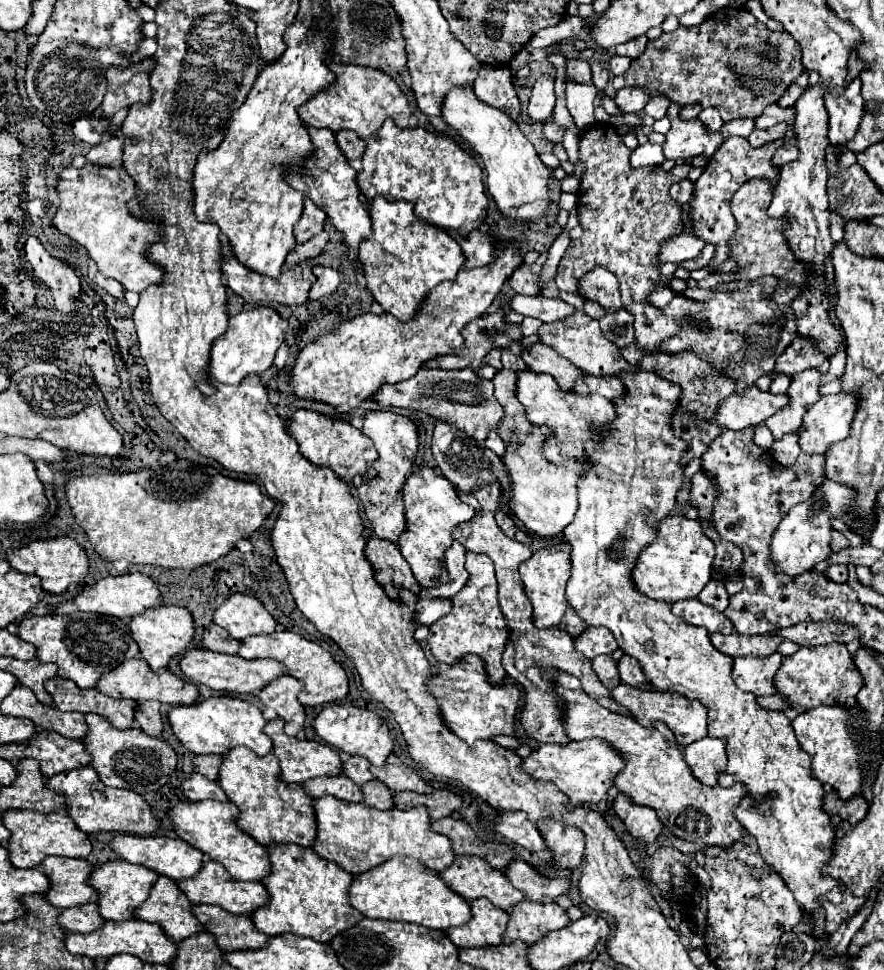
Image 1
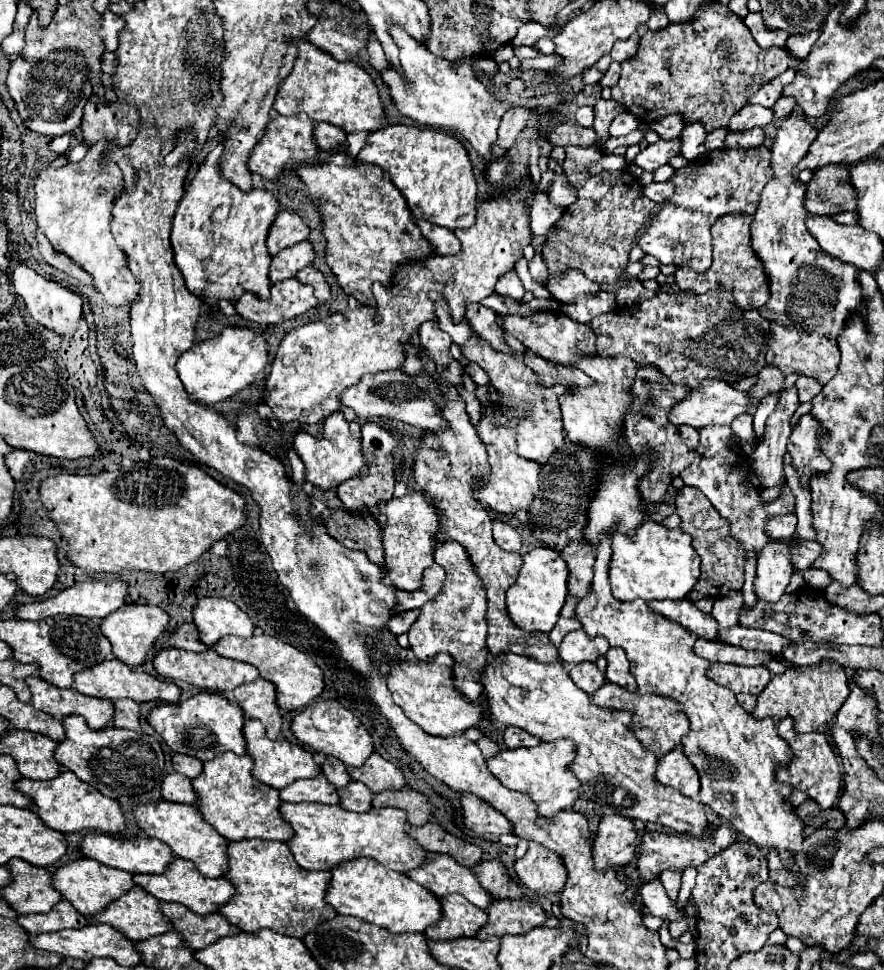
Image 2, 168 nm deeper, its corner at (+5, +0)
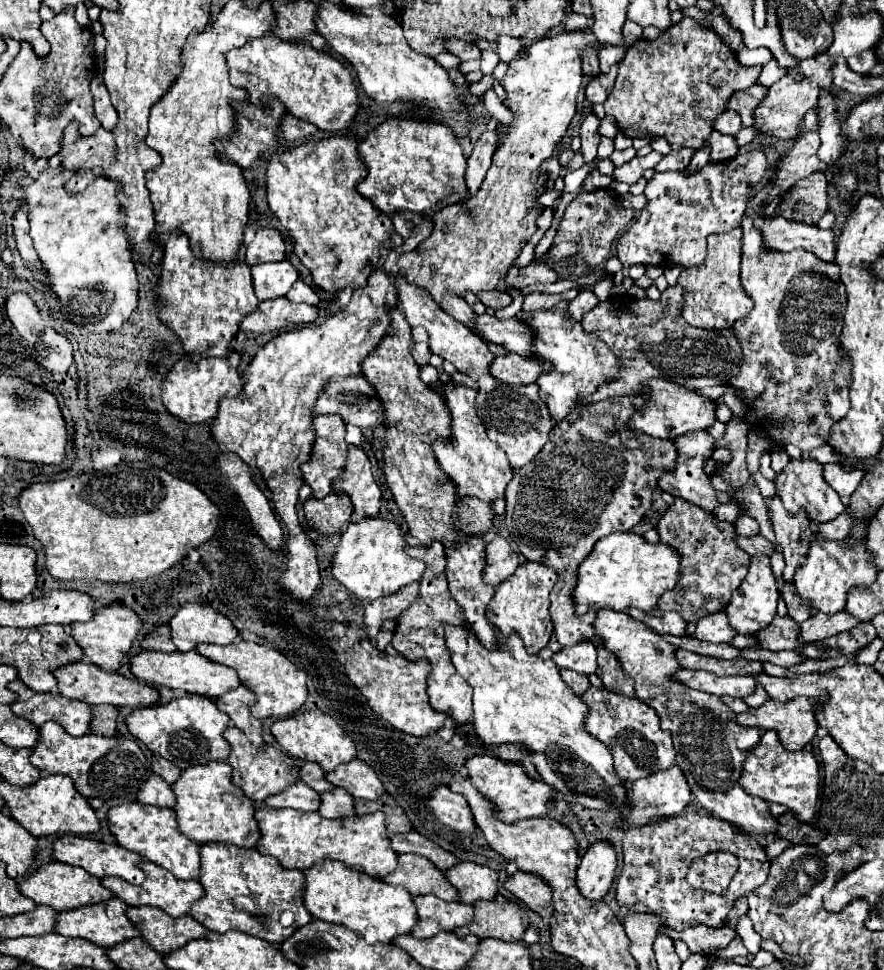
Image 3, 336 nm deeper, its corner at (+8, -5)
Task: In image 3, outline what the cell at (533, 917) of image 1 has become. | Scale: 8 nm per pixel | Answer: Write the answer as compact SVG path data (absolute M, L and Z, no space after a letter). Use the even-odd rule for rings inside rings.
M495 898L491 902L475 902L475 918L467 926L469 934L483 938L501 938L505 942L521 940L529 928L527 914L511 900Z

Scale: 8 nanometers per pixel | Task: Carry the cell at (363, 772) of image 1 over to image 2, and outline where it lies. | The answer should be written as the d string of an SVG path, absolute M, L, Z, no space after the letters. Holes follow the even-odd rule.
M326 757L326 761L320 765L322 775L334 785L334 787L344 787L350 783L350 777L346 773L346 767L342 761L336 761L336 757Z

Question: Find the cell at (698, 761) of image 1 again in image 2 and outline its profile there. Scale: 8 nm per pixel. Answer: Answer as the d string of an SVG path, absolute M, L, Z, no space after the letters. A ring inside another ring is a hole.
M678 747L658 761L654 777L660 785L678 789L684 797L696 797L700 791L696 769L692 769L692 763L688 761L688 757L684 757L684 753L680 753Z

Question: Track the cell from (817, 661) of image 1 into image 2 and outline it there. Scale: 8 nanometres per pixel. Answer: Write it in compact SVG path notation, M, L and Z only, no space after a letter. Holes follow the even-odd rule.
M822 661L820 665L814 665L814 667L796 667L796 669L788 669L782 675L772 677L764 693L758 695L758 703L756 703L756 709L752 711L752 717L754 719L792 717L794 729L798 733L810 733L834 721L848 693L850 693L848 677L838 663Z

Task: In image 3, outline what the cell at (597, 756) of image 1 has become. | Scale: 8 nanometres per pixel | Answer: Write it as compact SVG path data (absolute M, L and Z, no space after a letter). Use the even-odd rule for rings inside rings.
M481 754L481 756L473 756L467 760L467 770L471 776L471 782L481 790L481 794L485 794L495 810L499 812L497 816L507 822L519 822L519 820L527 820L527 818L537 818L537 816L545 816L549 810L549 802L551 802L551 792L553 788L541 780L535 780L531 776L527 776L527 770L521 764L513 764L513 762L501 762L501 758L489 756L489 754Z

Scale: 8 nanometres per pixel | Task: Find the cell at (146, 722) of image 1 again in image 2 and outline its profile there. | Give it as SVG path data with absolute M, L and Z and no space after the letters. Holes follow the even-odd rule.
M128 699L114 701L112 723L114 723L114 727L136 731L140 727L140 705L136 701L128 701Z

